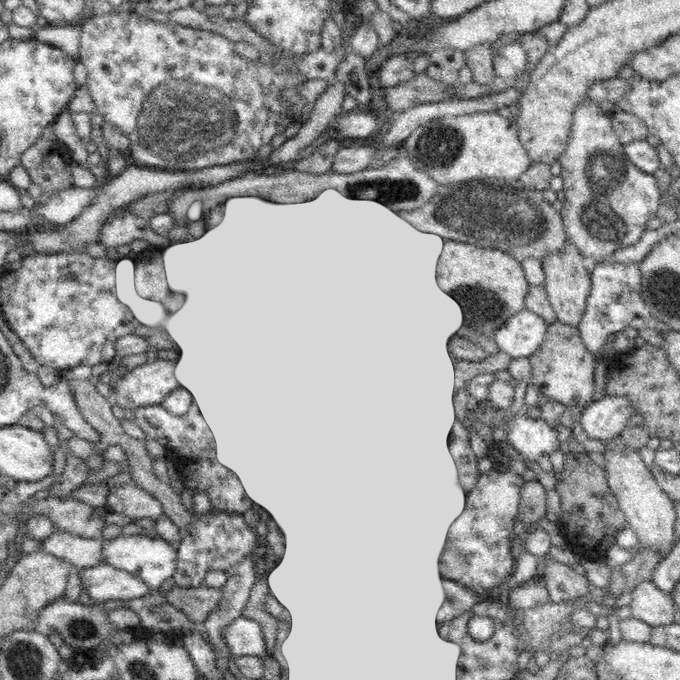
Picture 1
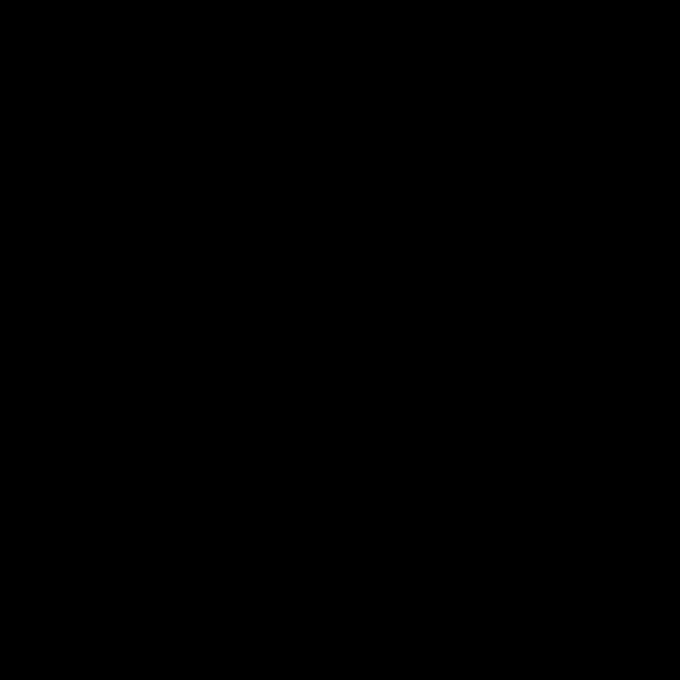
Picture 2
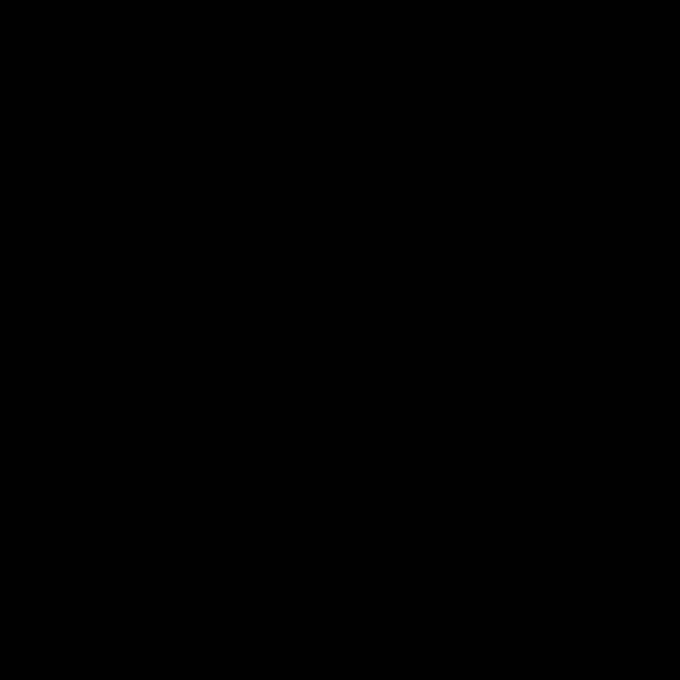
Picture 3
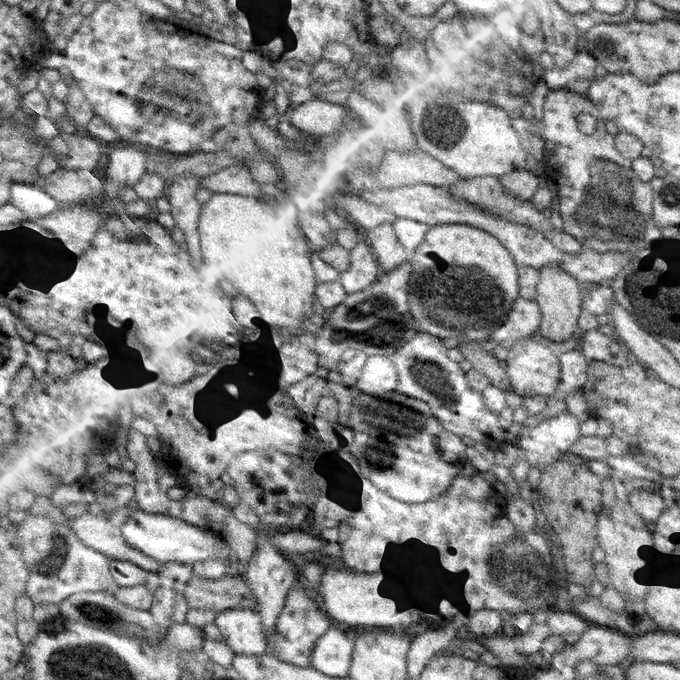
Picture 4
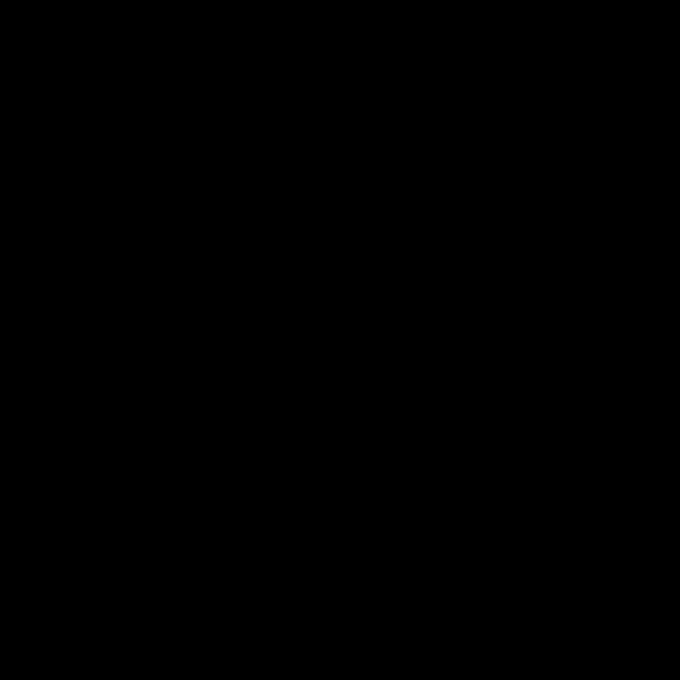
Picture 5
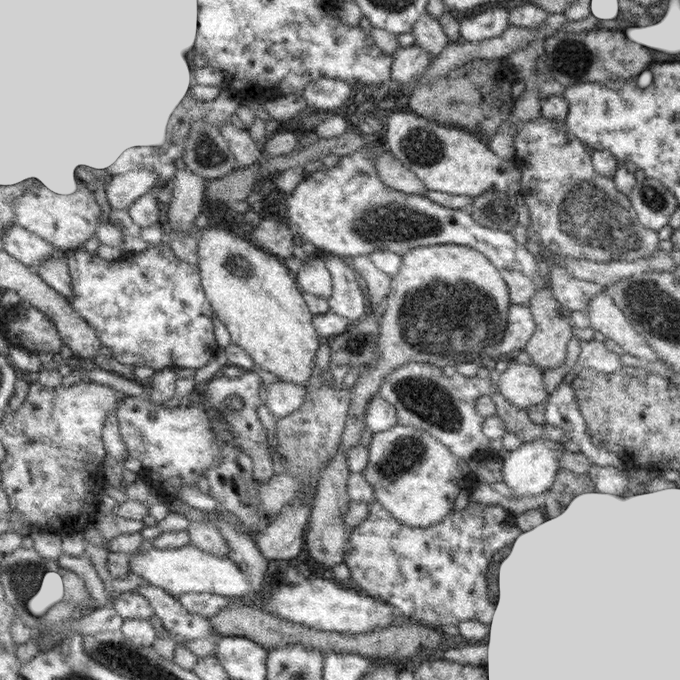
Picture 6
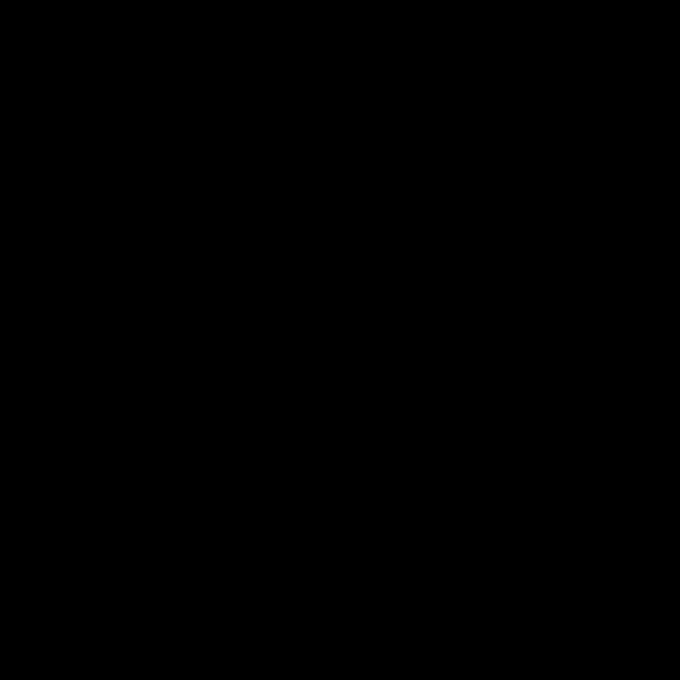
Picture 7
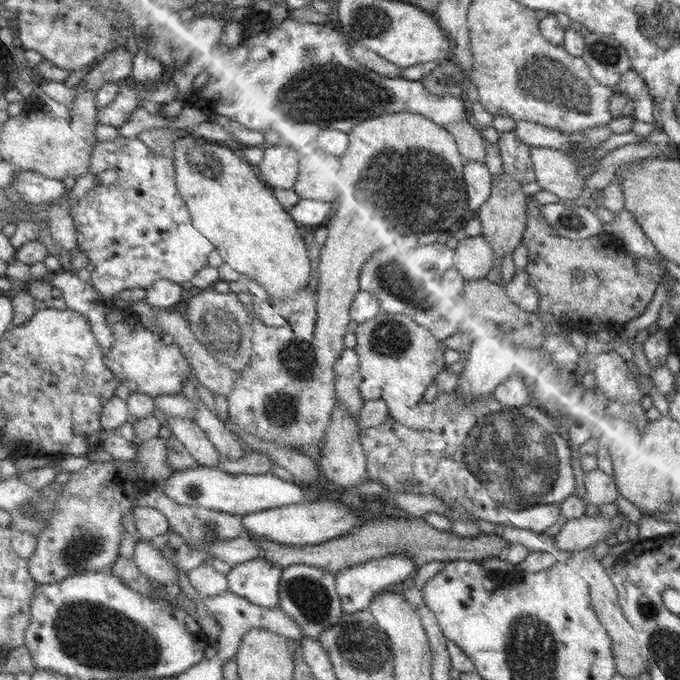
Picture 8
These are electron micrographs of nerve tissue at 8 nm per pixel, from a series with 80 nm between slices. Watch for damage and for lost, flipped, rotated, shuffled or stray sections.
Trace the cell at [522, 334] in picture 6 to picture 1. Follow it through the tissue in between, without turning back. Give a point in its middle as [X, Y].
[523, 333]

